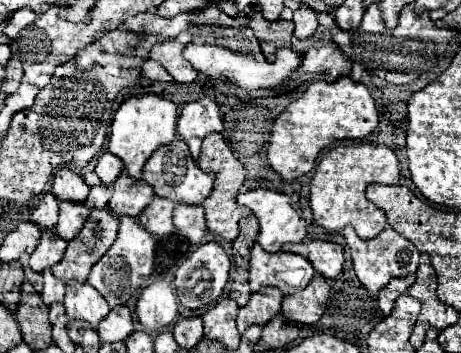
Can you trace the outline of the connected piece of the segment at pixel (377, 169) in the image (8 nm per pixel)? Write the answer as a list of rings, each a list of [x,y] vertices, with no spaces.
[[[350,144],[336,146],[322,154],[320,164],[310,182],[310,208],[314,222],[328,232],[340,232],[346,226],[352,226],[362,240],[376,238],[386,226],[386,214],[364,198],[368,184],[398,184],[400,168],[398,158],[392,148],[376,144]]]

